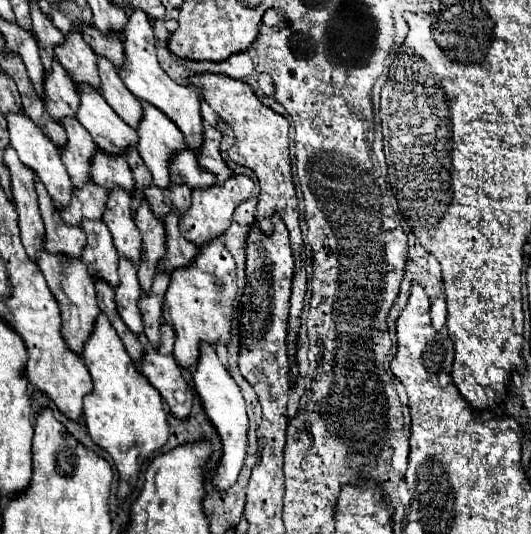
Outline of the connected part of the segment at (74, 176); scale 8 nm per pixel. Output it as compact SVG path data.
M65 118L63 126L67 130L67 148L63 150L61 158L73 188L81 188L91 180L91 160L97 148L91 134L75 118Z

